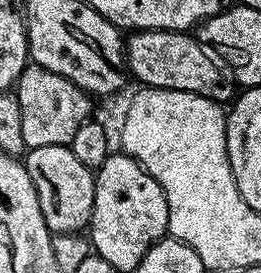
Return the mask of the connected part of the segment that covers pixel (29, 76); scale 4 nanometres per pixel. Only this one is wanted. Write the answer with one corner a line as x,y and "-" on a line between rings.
33,63
18,76
16,92
20,99
20,116
24,118
24,143
27,150
49,145
69,145
70,140
80,131
84,122
91,120
91,94
86,93
76,83
64,79

